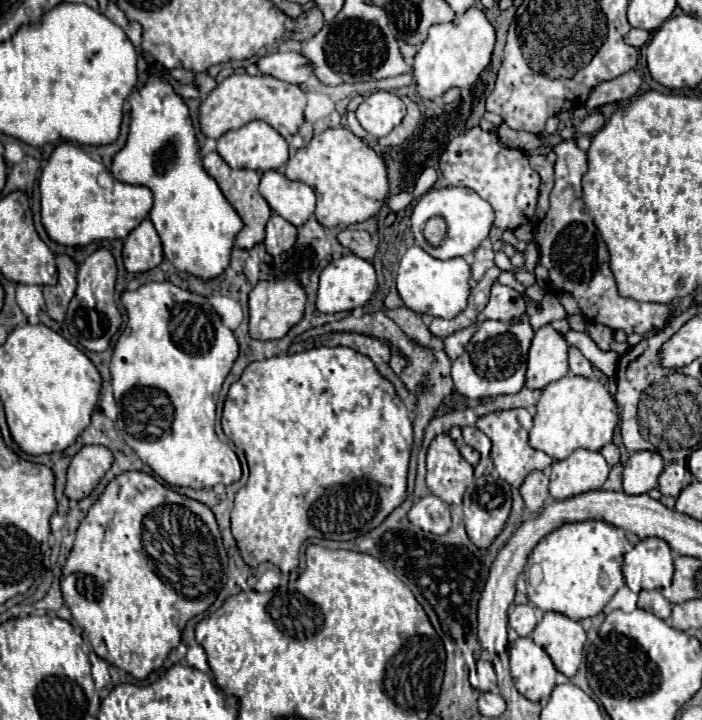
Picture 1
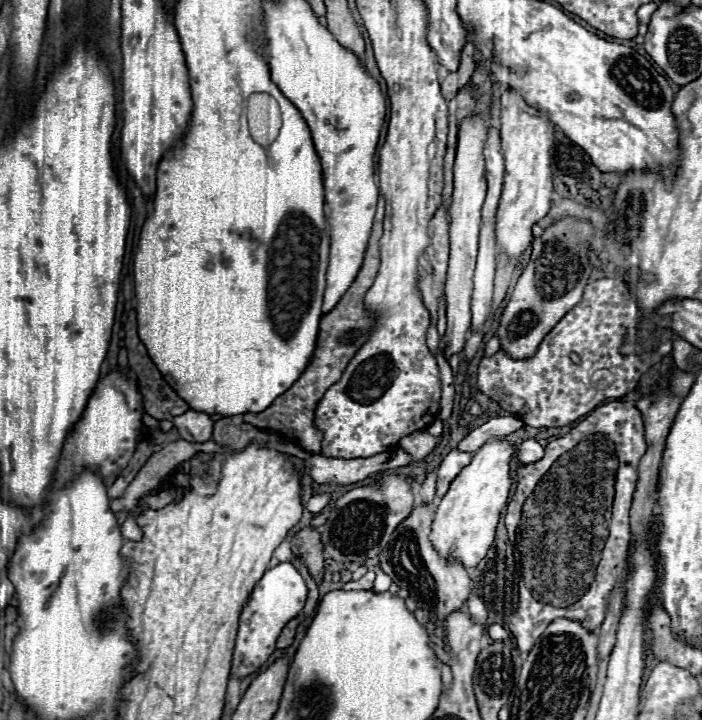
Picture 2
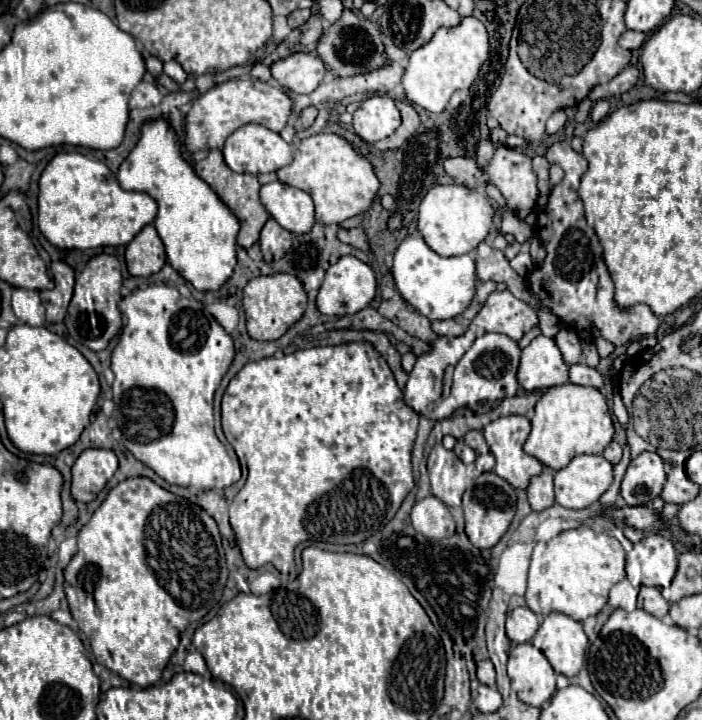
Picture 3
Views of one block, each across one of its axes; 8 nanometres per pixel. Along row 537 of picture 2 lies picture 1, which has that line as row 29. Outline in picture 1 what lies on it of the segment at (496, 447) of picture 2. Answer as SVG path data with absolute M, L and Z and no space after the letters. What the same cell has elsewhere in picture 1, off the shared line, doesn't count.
M476 6L456 16L448 24L436 24L434 28L430 28L428 38L424 40L424 44L420 46L414 58L412 76L416 82L418 94L426 100L434 100L452 86L458 86L458 88L472 86L478 80L480 72L490 64L494 42L496 42L494 26L488 22L486 14Z

